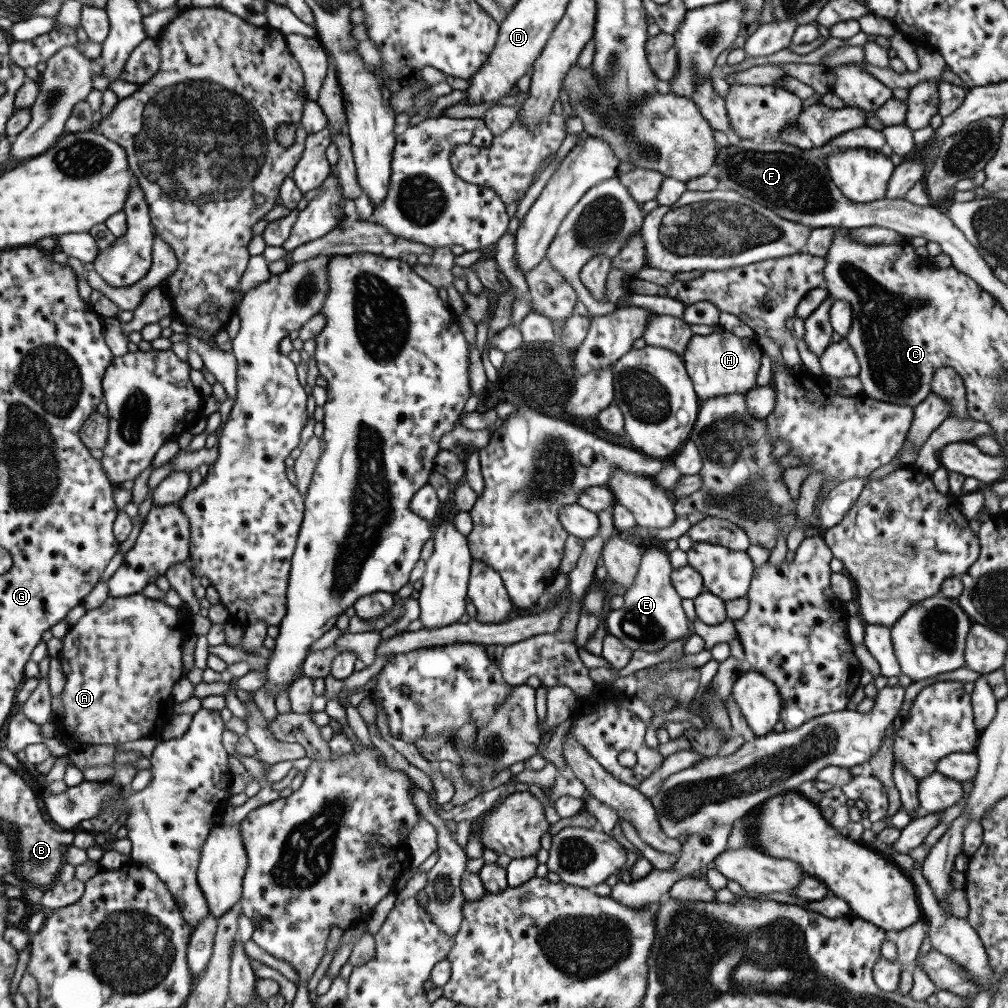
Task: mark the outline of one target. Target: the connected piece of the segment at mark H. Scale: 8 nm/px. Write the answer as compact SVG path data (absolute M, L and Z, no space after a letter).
M718 330L707 335L691 335L682 359L693 390L700 401L725 395L744 395L756 387L755 376L759 370L762 350L749 337L739 338L731 331Z

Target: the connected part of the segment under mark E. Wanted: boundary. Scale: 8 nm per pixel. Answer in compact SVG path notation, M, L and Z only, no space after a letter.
M660 548L642 549L639 567L631 588L625 592L621 610L610 610L604 630L627 648L654 652L672 640L687 635L687 618L681 608L681 598L671 585L672 568L669 558Z

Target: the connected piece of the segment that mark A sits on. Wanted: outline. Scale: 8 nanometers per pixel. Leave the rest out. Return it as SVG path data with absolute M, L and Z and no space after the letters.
M140 593L123 597L108 597L103 604L98 608L85 612L84 616L81 616L77 620L76 624L69 626L67 633L61 639L62 647L60 648L59 655L57 656L60 662L62 673L65 678L65 686L60 694L61 704L63 706L63 712L61 714L60 722L65 732L71 736L71 740L75 742L74 750L81 748L79 745L84 744L123 744L124 742L131 742L132 740L139 740L145 737L153 737L153 732L157 732L157 728L164 728L167 722L174 715L171 712L171 708L174 706L173 698L171 695L171 687L177 683L177 681L185 676L184 670L181 666L181 645L182 640L185 638L191 638L194 635L192 632L192 626L190 621L183 617L180 617L180 613L184 612L184 606L181 610L171 608L167 606L164 601L157 599L145 598Z

